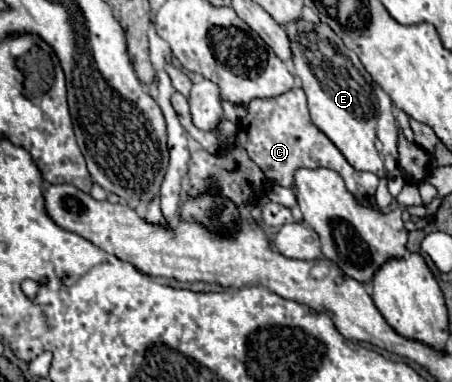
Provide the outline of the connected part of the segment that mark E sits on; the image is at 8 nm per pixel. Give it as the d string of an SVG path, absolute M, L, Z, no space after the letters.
M299 18L295 22L287 22L283 28L291 42L293 72L301 78L309 100L311 120L341 150L353 168L373 172L377 176L387 176L383 154L377 146L377 118L381 108L379 98L389 98L383 94L383 90L377 88L369 72L359 62L357 54L349 50L327 24L319 22L317 26L311 26L311 22Z

